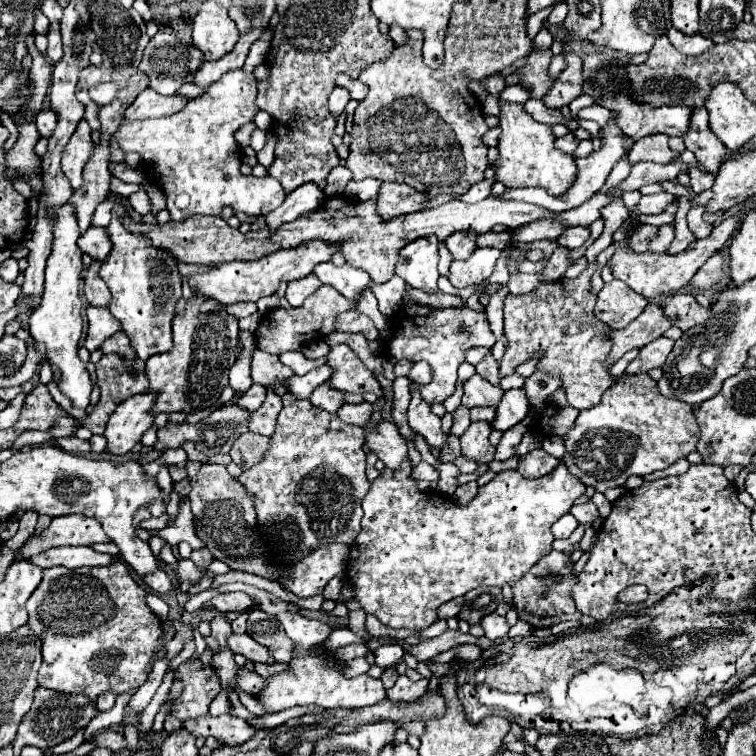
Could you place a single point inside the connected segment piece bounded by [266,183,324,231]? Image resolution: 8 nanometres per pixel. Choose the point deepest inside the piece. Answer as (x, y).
(303, 199)

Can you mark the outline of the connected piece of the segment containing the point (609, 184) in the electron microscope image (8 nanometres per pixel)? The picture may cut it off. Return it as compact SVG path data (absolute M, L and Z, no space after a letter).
M624 157L614 169L612 169L612 173L608 175L608 179L606 179L606 183L604 183L604 189L602 189L602 193L608 193L612 187L616 187L622 179L626 179L628 177L628 173L630 173L630 165L628 165L628 159Z

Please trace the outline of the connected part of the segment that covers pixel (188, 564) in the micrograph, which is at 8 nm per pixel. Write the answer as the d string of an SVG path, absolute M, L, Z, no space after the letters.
M180 559L178 561L178 579L180 579L180 589L187 592L192 585L200 583L204 575L208 575L210 571L200 571L190 559Z

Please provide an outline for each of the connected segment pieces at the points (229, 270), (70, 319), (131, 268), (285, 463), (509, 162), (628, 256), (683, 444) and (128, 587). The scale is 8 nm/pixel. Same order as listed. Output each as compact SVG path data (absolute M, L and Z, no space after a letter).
M310 241L310 243L304 243L304 245L290 249L290 251L282 251L282 249L274 251L262 259L216 265L214 271L208 275L188 277L188 283L190 283L190 287L198 287L198 291L202 295L206 295L206 297L210 295L212 299L226 303L226 305L240 303L240 301L258 301L262 297L274 295L276 289L280 287L280 283L292 283L292 281L298 281L298 279L310 275L318 263L330 261L334 251L336 251L336 247L332 247L330 243Z
M62 205L54 213L58 215L58 221L54 225L52 253L46 263L44 293L42 293L38 309L30 315L28 325L30 325L32 339L44 345L50 365L58 369L58 375L60 375L60 379L56 379L58 389L72 401L72 407L86 409L90 405L92 381L90 381L86 363L82 363L82 359L78 357L78 345L80 345L80 335L82 335L82 315L80 315L82 311L82 299L80 299L82 251L76 245L76 239L80 237L80 231L78 231L78 223L74 217L74 207Z
M110 193L108 201L114 205L112 221L106 227L112 241L112 251L100 265L100 277L112 291L108 305L110 313L122 323L122 329L128 333L138 357L146 361L156 353L172 349L172 319L176 303L182 297L182 277L176 267L178 261L170 259L166 251L158 251L158 247L150 243L148 235L134 235L132 231L126 231L122 221L130 217L124 205L128 197Z
M286 393L286 395L282 397L282 403L284 403L284 407L282 407L282 411L280 411L280 415L278 415L276 431L274 431L274 435L272 435L272 445L270 445L270 449L266 451L264 459L262 459L260 463L256 463L254 467L250 467L248 471L244 471L244 473L238 477L238 481L240 481L242 485L246 485L246 489L256 497L258 523L260 523L264 535L268 535L268 539L270 539L268 545L274 547L274 555L280 555L280 557L278 557L280 561L294 563L294 561L302 559L306 553L310 553L312 549L316 549L322 541L352 543L352 541L358 537L358 533L360 533L360 519L362 519L360 501L362 501L362 497L366 495L366 491L370 489L370 481L366 479L366 473L364 473L364 471L366 471L366 453L364 453L364 449L362 449L362 445L364 445L364 429L362 429L362 427L346 425L346 423L342 423L336 415L314 407L308 399L302 399L302 401L300 401L300 399L296 399L294 395L290 395L290 393Z
M500 101L500 157L494 163L494 171L500 183L508 189L518 187L544 187L550 195L566 195L570 185L576 179L576 163L574 157L558 151L554 147L554 135L550 125L536 123L520 103L504 103Z
M738 215L724 219L720 225L716 225L716 227L712 229L712 233L710 233L706 239L694 241L688 249L684 249L684 251L678 253L678 255L634 253L632 249L626 247L626 249L616 251L608 265L612 267L612 273L614 273L616 279L624 281L628 287L632 287L632 291L640 293L640 295L646 297L648 301L650 301L650 299L664 299L664 297L670 297L670 295L674 295L676 291L680 291L682 287L688 285L688 281L692 279L692 275L702 267L702 263L704 263L714 251L720 251L720 249L724 247L724 243L726 243L726 241L732 237L732 233L736 231L738 221L740 221Z
M646 373L622 375L610 387L610 391L604 393L602 401L596 407L578 413L574 429L568 431L564 443L566 443L566 455L562 461L568 467L568 471L578 479L582 479L582 483L592 485L596 491L604 493L606 489L622 487L630 475L644 477L648 473L670 467L680 457L688 457L698 445L698 423L694 419L694 411L690 409L690 405L678 399L662 397L656 387L656 381L650 379Z
M112 561L106 567L50 567L44 579L28 599L28 625L42 639L42 667L38 671L38 687L58 693L86 695L96 701L98 695L114 691L116 695L134 691L146 683L156 661L166 659L166 647L154 651L162 643L162 621L146 603L148 591L132 577L124 561Z

